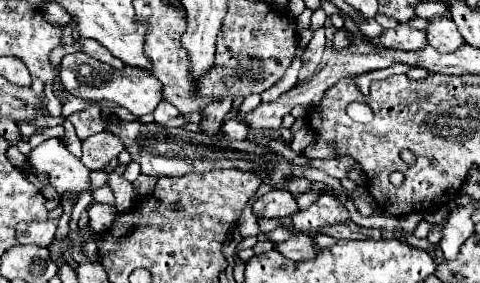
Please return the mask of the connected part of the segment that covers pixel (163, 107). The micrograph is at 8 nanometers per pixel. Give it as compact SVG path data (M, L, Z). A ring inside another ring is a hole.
M159 102L159 106L155 108L153 116L155 116L155 122L163 122L163 120L169 120L169 118L175 118L179 114L179 110L175 110L175 106L171 106L169 102Z

